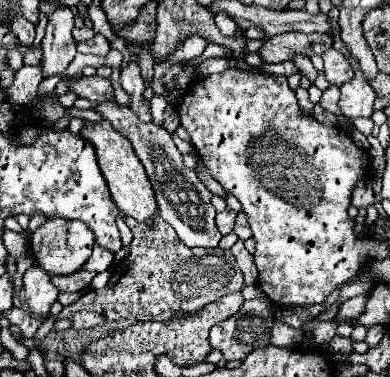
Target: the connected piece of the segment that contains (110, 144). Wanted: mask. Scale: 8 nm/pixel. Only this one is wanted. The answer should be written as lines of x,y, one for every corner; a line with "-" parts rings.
85,121
79,137
83,137
85,141
91,141
91,145
95,147
99,169
107,181
107,187
109,187
111,197
113,197
115,205
119,207
119,211
123,215
135,217
137,221
151,223
157,203
155,203
151,183
145,175
145,169
143,169
141,161
135,157
135,151
131,149
131,141
127,141
127,137
123,137
121,133
115,133
115,129
111,129
109,121
99,121
99,123

